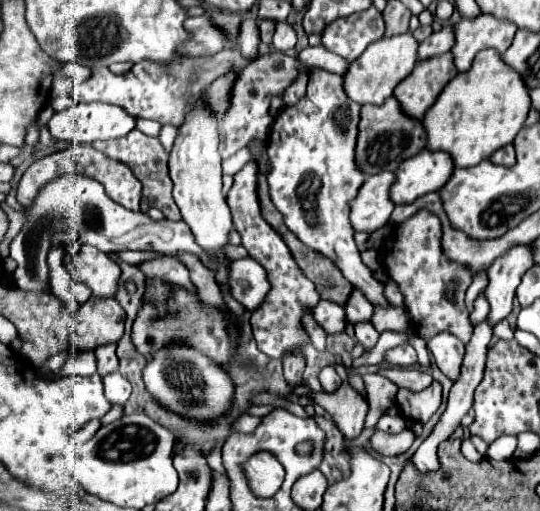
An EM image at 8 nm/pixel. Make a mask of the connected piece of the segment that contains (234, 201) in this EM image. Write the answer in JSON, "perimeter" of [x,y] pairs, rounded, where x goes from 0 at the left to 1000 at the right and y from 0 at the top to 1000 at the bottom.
{"perimeter":[[[470,315],[456,319],[433,342],[433,362],[422,374],[419,389],[430,409],[433,448],[448,460],[448,479],[459,487],[463,503],[474,507],[496,530],[496,542],[500,542],[496,550],[504,554],[504,569],[496,573],[489,601],[478,601],[463,624],[470,663],[485,691],[493,691],[504,703],[522,703],[526,695],[559,687],[567,675],[574,675],[574,656],[567,652],[567,644],[559,636],[559,620],[567,613],[581,613],[581,601],[593,589],[593,577],[589,577],[581,554],[574,546],[567,546],[567,538],[556,530],[537,487],[519,468],[519,460],[511,460],[511,452],[504,444],[496,444],[496,436],[489,436],[489,429],[481,421],[478,382],[474,382],[474,335],[478,335],[478,327]]]}

